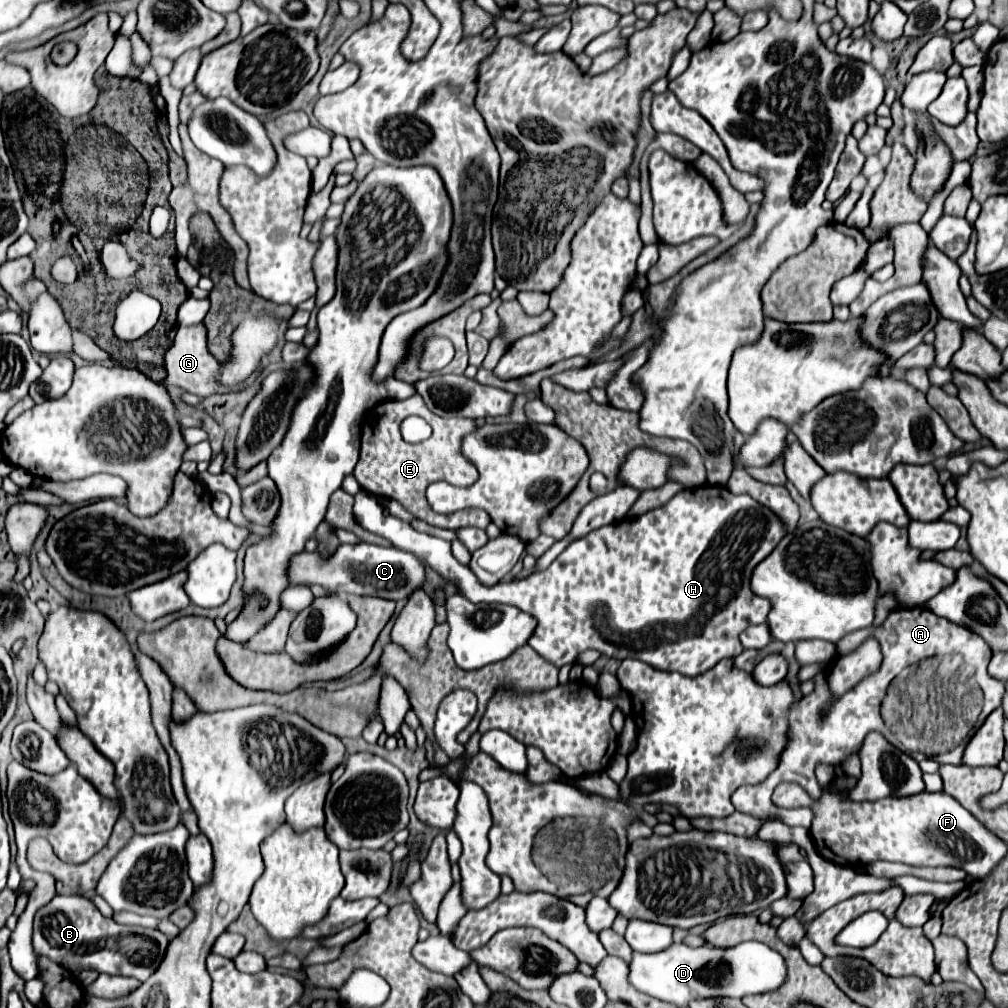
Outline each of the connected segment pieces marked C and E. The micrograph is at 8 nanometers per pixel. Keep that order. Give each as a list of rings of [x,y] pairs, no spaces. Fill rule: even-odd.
[[[372,543],[342,545],[338,547],[338,553],[330,557],[330,561],[322,561],[316,551],[314,553],[302,551],[298,557],[292,557],[290,583],[306,583],[306,585],[318,583],[324,589],[336,589],[342,595],[354,593],[354,595],[374,595],[382,599],[402,601],[408,599],[414,591],[424,587],[426,565],[414,553],[396,547],[380,547]]]
[[[412,396],[404,400],[382,401],[364,419],[360,461],[356,463],[354,475],[356,475],[358,483],[362,485],[362,489],[366,489],[368,493],[396,499],[408,513],[412,513],[416,519],[410,525],[414,529],[436,535],[436,537],[442,537],[442,539],[448,539],[448,541],[454,541],[456,539],[454,531],[460,529],[460,527],[482,529],[482,511],[464,509],[464,511],[452,513],[452,515],[438,515],[430,509],[424,491],[434,481],[448,481],[448,483],[466,487],[466,485],[472,485],[478,479],[478,471],[476,471],[474,463],[468,457],[462,455],[464,437],[474,433],[476,429],[478,429],[476,421],[442,419],[442,417],[434,415],[426,407],[426,403],[420,396]],[[408,415],[418,415],[418,417],[428,421],[428,425],[432,427],[432,437],[428,441],[412,445],[412,443],[406,443],[402,439],[400,423]],[[448,529],[454,529],[454,531],[448,531]]]

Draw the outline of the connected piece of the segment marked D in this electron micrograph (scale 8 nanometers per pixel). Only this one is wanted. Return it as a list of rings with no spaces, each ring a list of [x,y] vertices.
[[[746,941],[734,947],[688,947],[674,943],[662,953],[634,953],[630,963],[630,983],[660,1001],[686,1007],[694,999],[710,997],[734,997],[744,999],[748,995],[776,991],[786,983],[784,957],[758,941]]]

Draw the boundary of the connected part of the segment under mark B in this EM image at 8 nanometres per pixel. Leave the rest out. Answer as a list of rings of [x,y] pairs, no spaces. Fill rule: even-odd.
[[[56,895],[46,907],[38,909],[34,915],[34,935],[32,935],[34,951],[64,965],[74,975],[78,975],[84,969],[96,969],[98,973],[134,977],[144,983],[160,967],[168,943],[170,943],[168,937],[166,937],[166,945],[160,943],[158,929],[126,927],[126,925],[118,925],[112,919],[102,917],[102,913],[96,909],[96,905],[90,899],[78,895],[72,897]],[[132,935],[134,935],[134,947],[132,947],[134,951],[130,955],[126,945],[128,941],[124,939]]]

